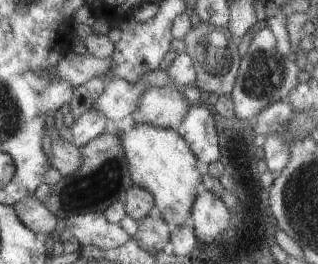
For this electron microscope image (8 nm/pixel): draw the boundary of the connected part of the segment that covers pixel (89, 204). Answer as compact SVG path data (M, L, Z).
M110 125L103 134L81 148L84 166L75 174L62 177L56 185L51 186L51 194L43 200L53 214L66 220L73 215L91 211L105 212L114 202L125 200L128 190L135 184L120 132L118 125Z

